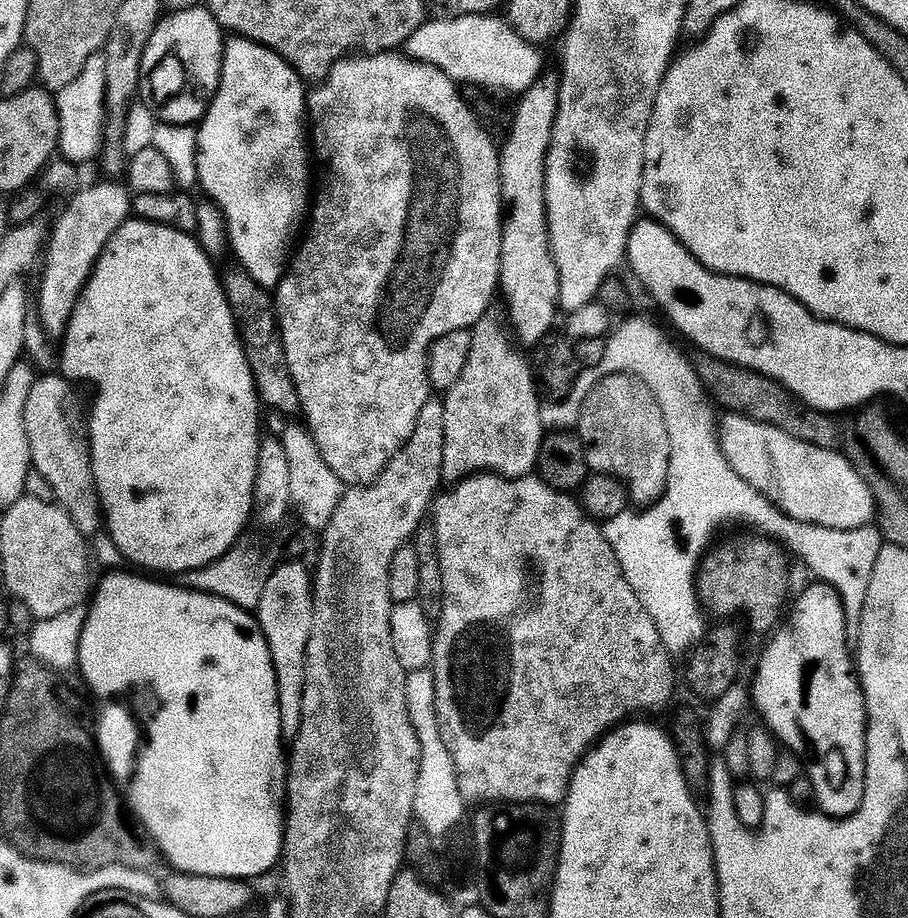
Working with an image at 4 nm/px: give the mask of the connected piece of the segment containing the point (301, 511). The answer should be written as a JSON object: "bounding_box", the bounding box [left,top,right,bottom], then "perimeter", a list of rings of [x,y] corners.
{"bounding_box":[279,422,344,532],"perimeter":[[[288,422],[282,435],[279,436],[282,448],[285,451],[289,465],[289,487],[291,496],[291,507],[297,512],[301,522],[314,532],[323,531],[329,524],[330,515],[334,506],[340,501],[344,485],[334,470],[325,464],[321,452],[317,450],[312,435],[301,424]]]}

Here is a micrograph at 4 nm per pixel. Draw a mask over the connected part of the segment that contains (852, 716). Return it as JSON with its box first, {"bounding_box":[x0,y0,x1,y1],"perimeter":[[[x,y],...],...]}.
{"bounding_box":[750,583,868,818],"perimeter":[[[811,583],[797,594],[792,609],[791,604],[787,609],[786,619],[771,633],[772,641],[765,646],[756,664],[756,673],[750,679],[750,700],[760,711],[761,718],[765,720],[761,721],[768,731],[804,763],[804,772],[816,791],[815,807],[827,817],[839,818],[856,812],[862,802],[868,719],[864,691],[855,674],[854,656],[846,638],[840,595],[829,584]]]}

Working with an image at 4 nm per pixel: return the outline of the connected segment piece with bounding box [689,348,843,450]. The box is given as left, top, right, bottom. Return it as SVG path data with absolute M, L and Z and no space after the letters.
M697 348L692 352L689 357L692 369L698 374L700 384L703 385L709 397L714 402L716 400L722 406L721 409L740 413L754 421L778 426L791 437L810 442L811 445L820 446L822 449L838 450L843 447L842 434L835 422L837 419L833 415L802 404L793 397L791 392L769 376L742 368L739 364L727 363Z

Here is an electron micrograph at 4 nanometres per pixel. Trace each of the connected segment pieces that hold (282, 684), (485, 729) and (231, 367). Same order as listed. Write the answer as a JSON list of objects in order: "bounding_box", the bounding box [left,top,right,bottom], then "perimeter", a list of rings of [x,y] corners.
[{"bounding_box":[254,559,312,738],"perimeter":[[[303,559],[284,560],[268,573],[262,586],[262,598],[254,610],[256,625],[266,638],[270,662],[274,666],[274,682],[278,694],[280,735],[291,738],[298,734],[302,714],[302,690],[306,678],[306,642],[310,638],[312,617],[312,572]]]},{"bounding_box":[430,471,678,805],"perimeter":[[[475,471],[448,489],[449,492],[441,491],[430,505],[430,526],[436,535],[438,562],[442,570],[442,598],[440,614],[434,624],[430,671],[434,678],[438,730],[450,754],[450,762],[454,762],[458,790],[468,802],[559,805],[568,793],[568,780],[576,764],[599,737],[629,718],[652,714],[648,712],[667,706],[676,688],[676,678],[678,682],[678,672],[672,669],[673,657],[666,650],[650,614],[646,614],[642,602],[638,602],[630,582],[626,582],[621,574],[618,558],[610,542],[606,542],[601,525],[569,493],[552,488],[536,474],[504,477],[488,471]]]},{"bounding_box":[58,218,262,574],"perimeter":[[[135,218],[122,221],[98,254],[92,273],[74,302],[73,312],[59,341],[61,344],[58,344],[59,374],[71,382],[89,380],[96,387],[96,401],[92,404],[92,417],[87,417],[86,427],[92,454],[93,477],[100,495],[106,531],[112,537],[114,546],[118,546],[121,557],[132,563],[129,565],[152,574],[183,574],[206,566],[219,556],[225,556],[228,549],[239,541],[236,539],[247,526],[248,515],[251,517],[254,512],[252,491],[258,446],[262,439],[262,405],[256,399],[254,378],[250,374],[250,366],[246,362],[240,338],[236,335],[236,323],[224,293],[224,285],[218,275],[218,268],[216,272],[212,262],[213,257],[204,251],[195,235],[162,226],[158,222]]]}]

